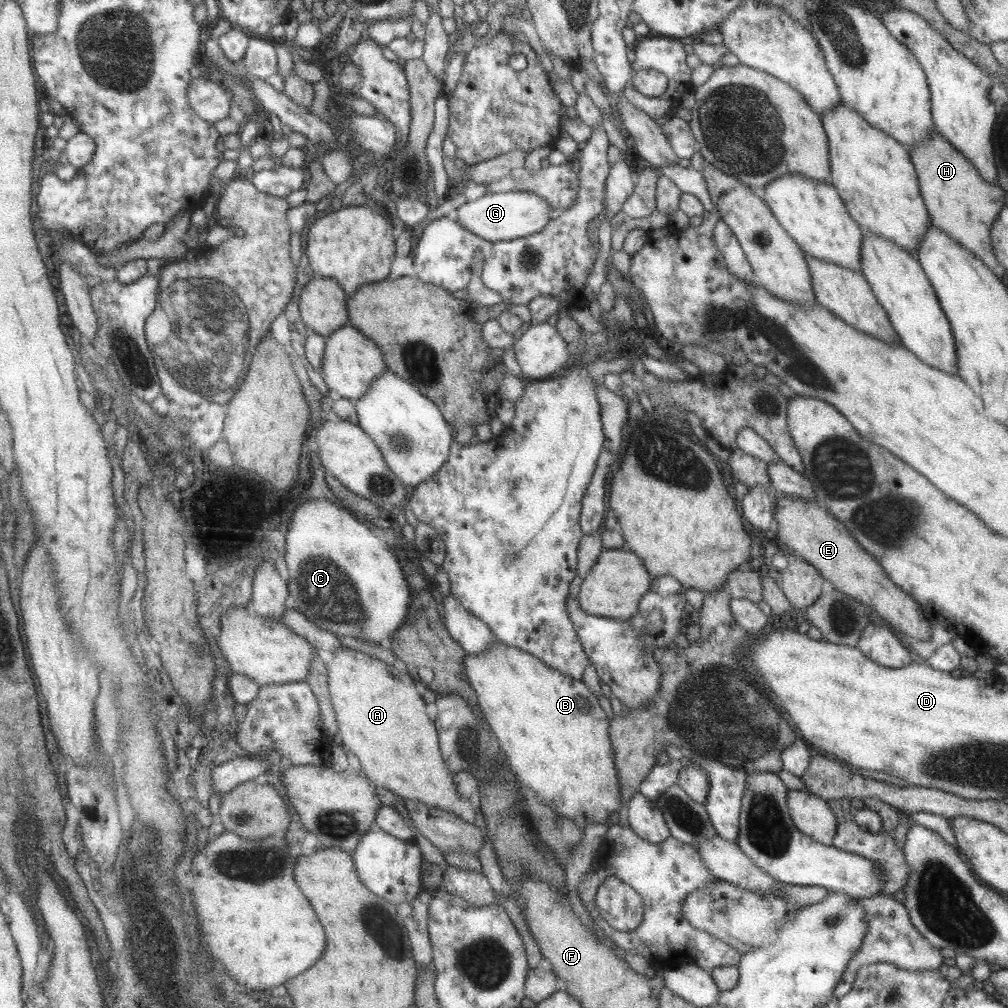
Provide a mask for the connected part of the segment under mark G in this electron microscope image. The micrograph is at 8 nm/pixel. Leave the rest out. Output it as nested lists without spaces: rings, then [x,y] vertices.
[[[508,191],[501,193],[485,192],[477,199],[467,200],[466,203],[450,204],[451,208],[457,211],[457,221],[464,228],[467,228],[469,232],[472,232],[476,236],[481,237],[483,240],[489,240],[492,242],[508,241],[516,238],[521,238],[530,235],[532,232],[537,232],[540,228],[545,226],[545,223],[549,220],[551,215],[554,215],[557,211],[552,210],[550,206],[540,196],[535,196],[529,192]]]

